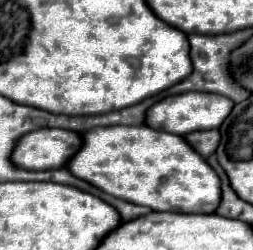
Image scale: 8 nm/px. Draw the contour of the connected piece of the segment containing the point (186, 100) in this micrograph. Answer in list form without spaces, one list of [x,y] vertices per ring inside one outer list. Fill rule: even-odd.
[[[187,92],[187,94],[177,94],[177,96],[167,96],[159,102],[155,102],[145,116],[145,124],[149,124],[155,130],[171,132],[177,136],[185,136],[195,130],[211,130],[219,128],[223,120],[229,116],[231,108],[235,106],[233,100],[221,96],[221,94],[201,94],[201,92]]]

